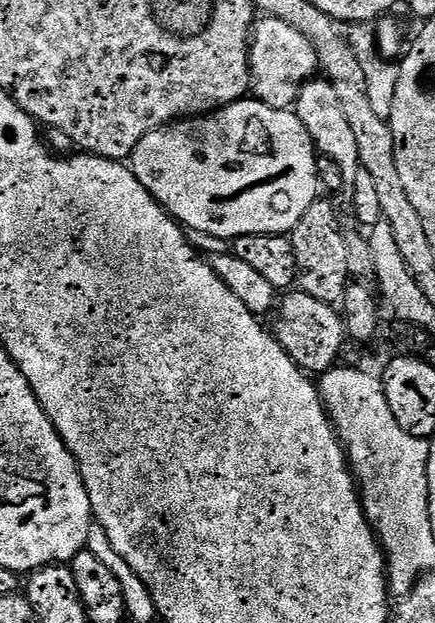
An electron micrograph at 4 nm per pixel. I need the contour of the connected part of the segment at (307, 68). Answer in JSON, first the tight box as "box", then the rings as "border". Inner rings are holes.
{"box":[250,16,319,109],"border":[[[262,16],[255,23],[250,34],[250,87],[257,99],[273,108],[293,109],[306,81],[311,79],[319,68],[318,51],[312,46],[312,42],[308,42],[308,38],[304,38],[304,34],[300,34],[300,30],[292,30],[288,22],[280,22],[280,18],[275,16]]]}

